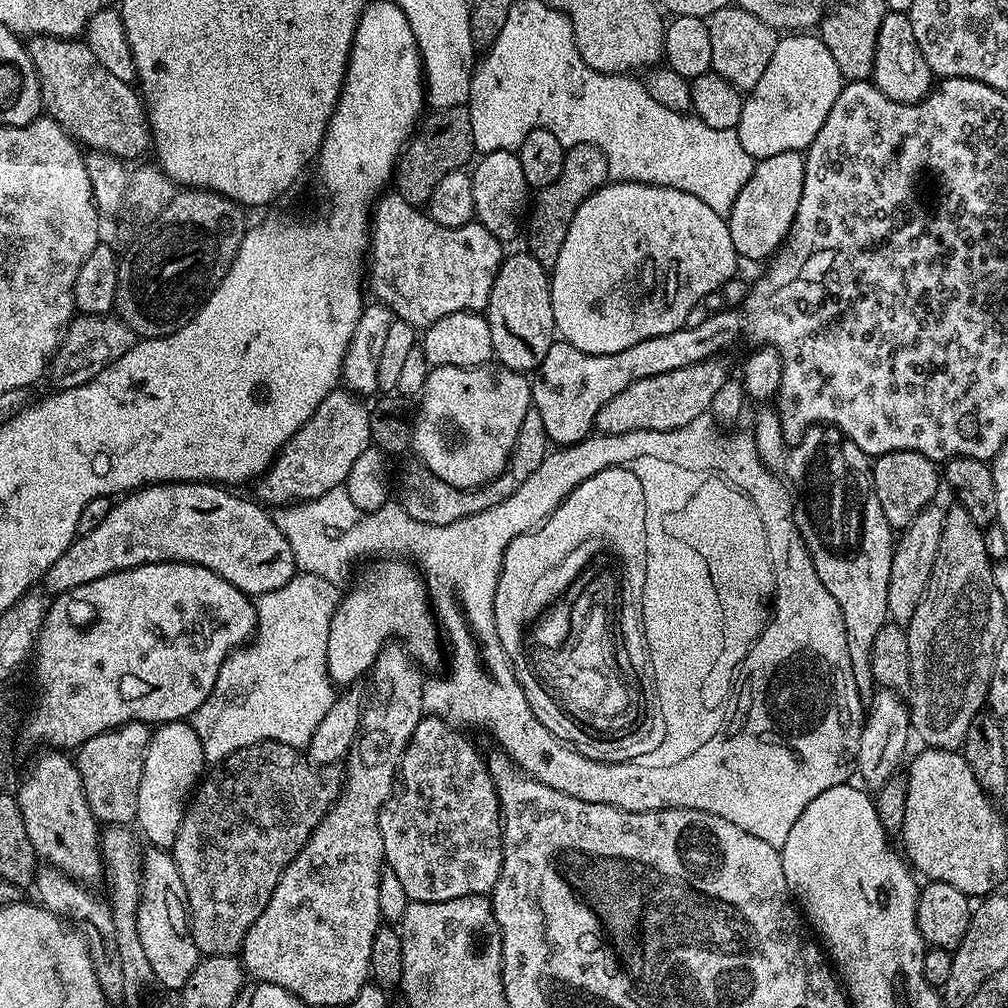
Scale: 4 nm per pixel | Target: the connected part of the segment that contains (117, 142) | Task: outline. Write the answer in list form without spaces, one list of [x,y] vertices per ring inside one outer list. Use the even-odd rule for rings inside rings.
[[[33,36],[27,41],[26,47],[30,62],[40,80],[40,102],[43,111],[51,119],[58,121],[69,136],[87,149],[108,152],[125,162],[135,161],[140,158],[135,156],[149,151],[152,134],[148,126],[148,113],[139,91],[132,84],[122,82],[122,78],[114,78],[114,74],[110,74],[110,70],[106,70],[106,66],[102,66],[102,62],[94,58],[94,54],[83,39]]]

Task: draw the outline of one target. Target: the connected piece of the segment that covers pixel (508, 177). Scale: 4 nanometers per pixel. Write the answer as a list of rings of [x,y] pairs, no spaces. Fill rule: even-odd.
[[[511,149],[485,153],[472,170],[477,221],[501,242],[507,242],[521,231],[530,204],[530,189],[519,155]]]

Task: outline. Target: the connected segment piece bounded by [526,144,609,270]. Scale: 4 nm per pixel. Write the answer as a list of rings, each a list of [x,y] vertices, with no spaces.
[[[575,144],[573,148],[565,151],[564,161],[562,162],[562,174],[558,174],[558,178],[553,184],[539,189],[535,193],[534,199],[530,204],[530,215],[526,220],[526,232],[528,228],[527,251],[531,252],[534,258],[538,258],[538,262],[542,262],[544,268],[549,270],[555,268],[560,247],[566,238],[566,230],[570,226],[570,222],[574,218],[578,206],[587,196],[592,195],[596,189],[603,188],[608,179],[606,154],[602,154],[602,150],[598,150],[598,146],[594,146],[593,144]]]

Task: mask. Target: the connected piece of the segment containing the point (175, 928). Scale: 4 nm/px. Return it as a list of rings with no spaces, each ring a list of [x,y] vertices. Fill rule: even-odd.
[[[145,847],[142,852],[140,866],[140,905],[138,906],[138,938],[142,938],[142,947],[146,950],[146,958],[150,962],[150,970],[154,970],[157,985],[173,990],[183,988],[202,957],[194,946],[194,938],[188,926],[188,899],[186,886],[182,886],[182,874],[178,874],[178,866],[174,862],[171,851],[163,848]]]

